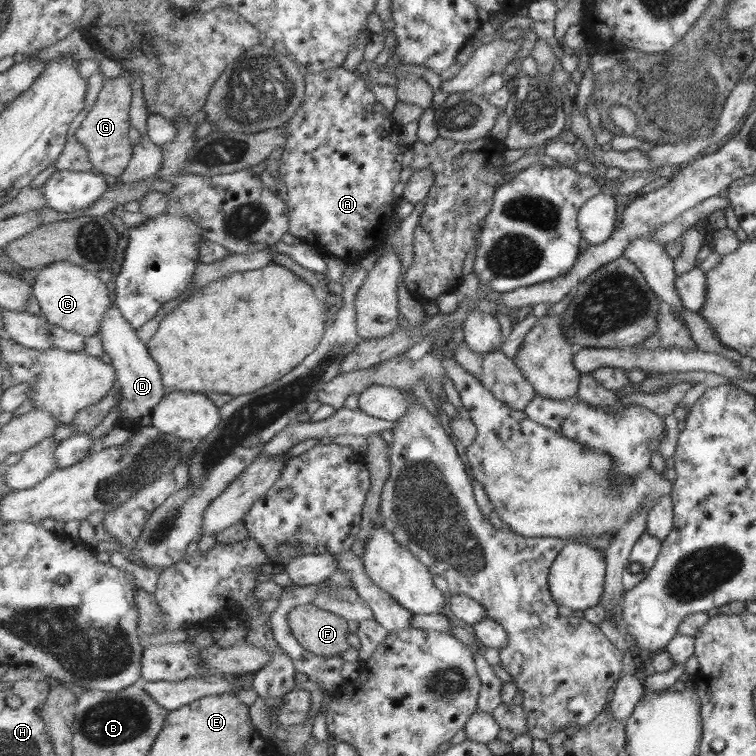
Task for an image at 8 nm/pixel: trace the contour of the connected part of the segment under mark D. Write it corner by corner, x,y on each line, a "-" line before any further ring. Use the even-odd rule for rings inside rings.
113,304
107,309
101,324
97,333
103,339
105,352
117,371
117,383
122,388
120,420
127,421
136,429
149,427
153,424
153,409
159,406
159,402
169,393
163,383
160,366
117,305

